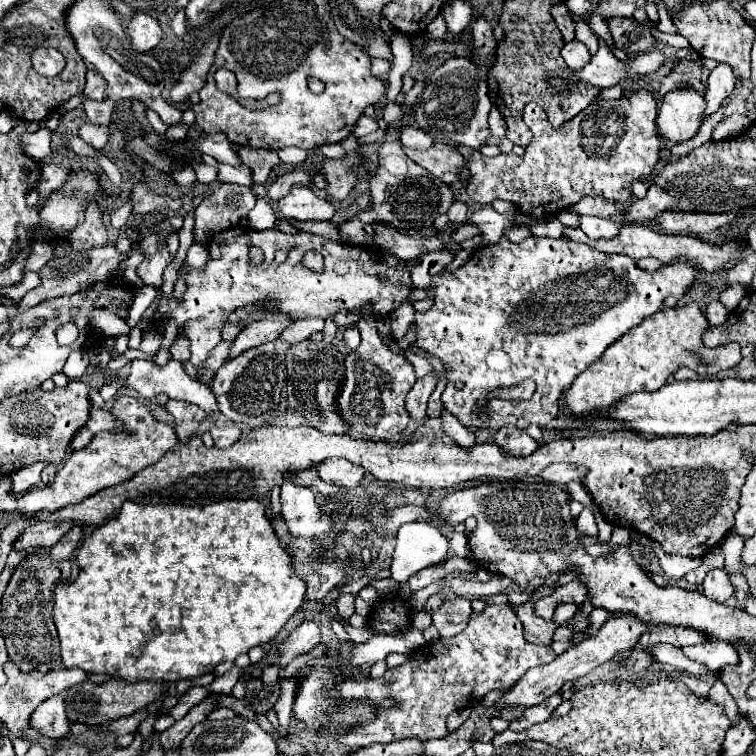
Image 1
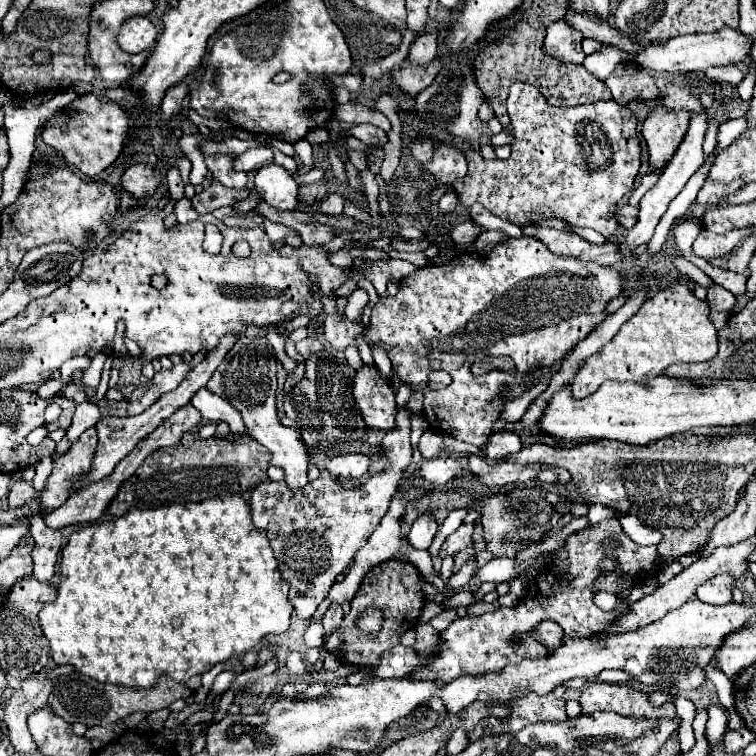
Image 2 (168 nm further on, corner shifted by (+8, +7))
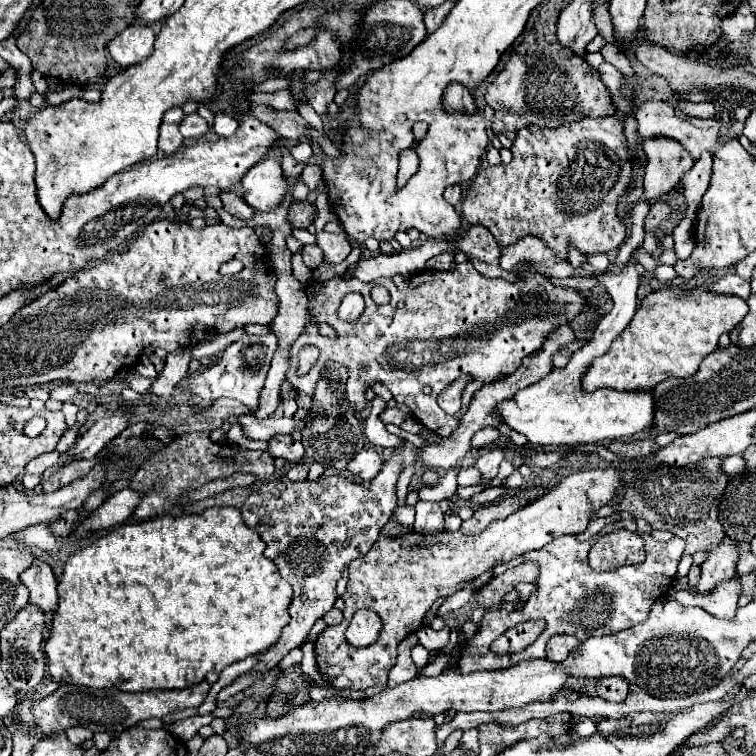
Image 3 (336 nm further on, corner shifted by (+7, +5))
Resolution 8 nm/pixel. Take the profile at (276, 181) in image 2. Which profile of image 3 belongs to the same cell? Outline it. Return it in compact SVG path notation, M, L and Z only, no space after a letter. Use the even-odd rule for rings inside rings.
M276 158L260 160L254 168L250 168L250 172L242 178L242 186L244 200L260 212L278 208L290 190L290 182Z

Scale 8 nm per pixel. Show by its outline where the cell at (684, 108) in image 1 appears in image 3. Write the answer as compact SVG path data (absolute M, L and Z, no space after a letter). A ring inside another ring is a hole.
M666 136L644 140L644 152L648 158L644 170L644 198L656 202L658 196L678 186L682 174L692 168L694 160L678 140Z

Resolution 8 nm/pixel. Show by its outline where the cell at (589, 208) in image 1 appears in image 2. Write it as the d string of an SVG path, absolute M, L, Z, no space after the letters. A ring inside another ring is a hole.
M621 206L621 208L615 212L615 218L617 218L617 222L619 222L625 230L629 230L629 228L635 226L635 222L637 222L637 214L639 214L637 208Z

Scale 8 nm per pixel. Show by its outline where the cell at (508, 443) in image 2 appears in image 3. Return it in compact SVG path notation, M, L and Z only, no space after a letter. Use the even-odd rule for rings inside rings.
M496 446L496 448L490 448L490 450L484 450L476 462L476 468L482 472L484 476L484 484L488 486L492 478L496 478L498 474L498 466L500 462L506 458L506 448L504 446Z

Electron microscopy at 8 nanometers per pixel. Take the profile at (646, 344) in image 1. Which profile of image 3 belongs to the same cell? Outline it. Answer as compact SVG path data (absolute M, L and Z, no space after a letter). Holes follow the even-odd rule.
M678 286L674 288L662 288L656 292L650 292L642 304L638 306L634 318L624 328L624 332L614 340L610 352L596 358L588 372L582 378L582 388L586 392L594 392L598 388L616 388L616 390L652 390L656 384L660 384L666 378L678 376L686 378L694 374L702 360L716 350L718 338L724 332L730 332L748 312L748 304L738 296L714 296L706 288L694 288L694 290L682 290Z

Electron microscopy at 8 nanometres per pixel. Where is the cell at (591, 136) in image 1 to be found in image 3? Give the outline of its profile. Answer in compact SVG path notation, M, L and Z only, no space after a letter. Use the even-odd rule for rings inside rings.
M584 116L582 120L576 120L572 124L566 124L566 126L560 126L560 128L540 128L540 126L524 126L516 140L514 140L514 146L512 146L512 162L508 166L490 166L486 170L480 170L470 182L468 186L464 188L464 200L462 200L462 214L464 218L470 222L470 224L482 224L486 226L498 244L502 246L508 246L508 244L514 244L518 242L520 238L528 236L528 234L534 234L538 238L542 238L546 244L550 244L550 248L554 248L562 258L568 258L568 242L574 242L576 248L582 252L582 254L598 254L598 252L610 252L614 248L618 248L624 238L626 238L626 228L624 228L624 222L618 218L618 202L620 198L628 192L630 188L630 180L632 180L632 156L628 154L628 140L624 136L624 122L618 118L618 116L604 116L604 118L590 118L590 116Z

